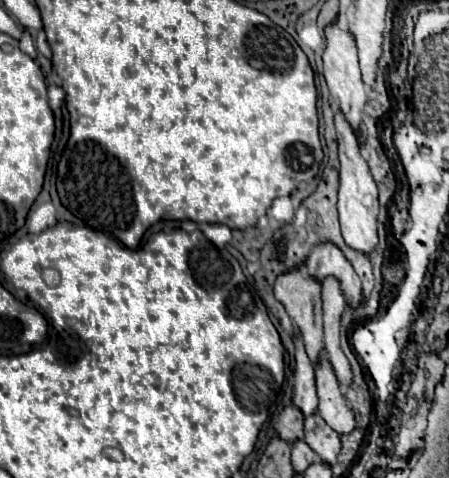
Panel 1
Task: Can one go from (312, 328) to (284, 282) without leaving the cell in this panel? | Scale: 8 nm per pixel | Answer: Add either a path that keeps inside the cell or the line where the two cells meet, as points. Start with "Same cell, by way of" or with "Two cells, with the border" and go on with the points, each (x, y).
Same cell, by way of (306, 313)

